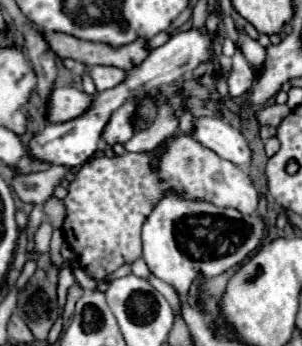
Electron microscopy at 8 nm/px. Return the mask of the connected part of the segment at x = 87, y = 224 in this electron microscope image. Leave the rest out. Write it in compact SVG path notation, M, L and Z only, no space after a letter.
M173 133L165 137L155 149L149 153L129 153L125 151L123 155L115 157L95 157L93 161L87 161L81 165L77 171L75 179L67 187L67 197L63 199L67 215L63 221L63 237L69 249L77 255L77 261L81 269L95 281L105 279L105 275L117 271L121 265L131 265L141 257L141 227L157 201L165 193L181 193L181 197L189 199L199 199L199 201L209 201L219 207L233 207L245 215L255 213L259 195L249 179L247 169L241 169L239 165L233 165L227 159L221 159L217 153L209 151L201 143L197 143L191 135L183 133Z

